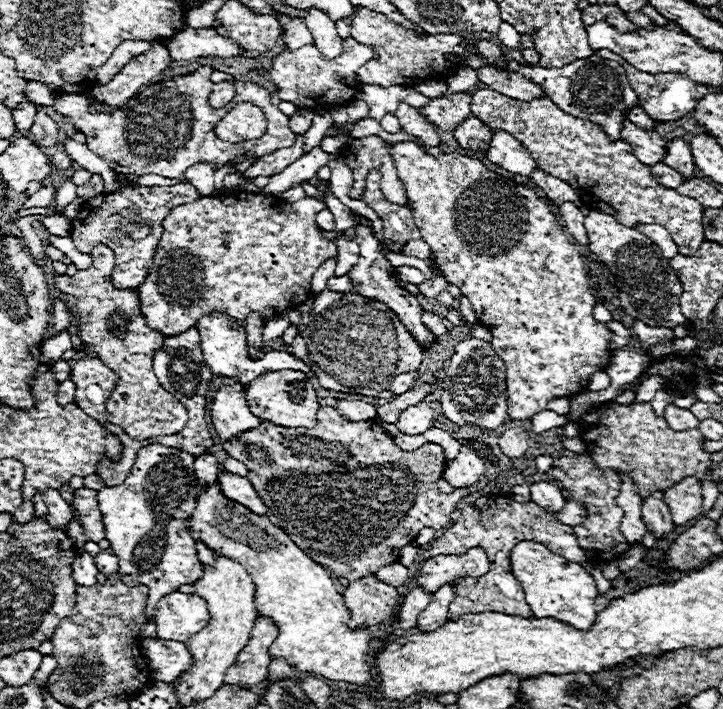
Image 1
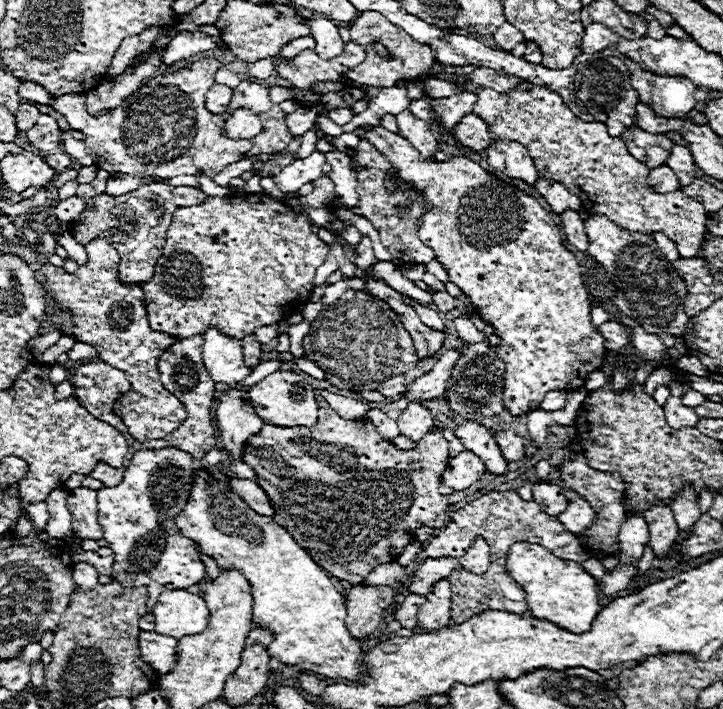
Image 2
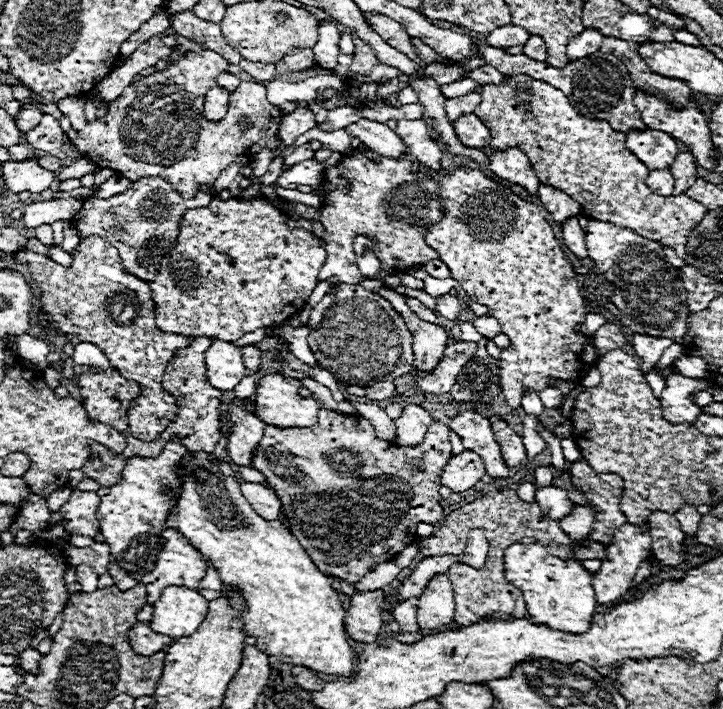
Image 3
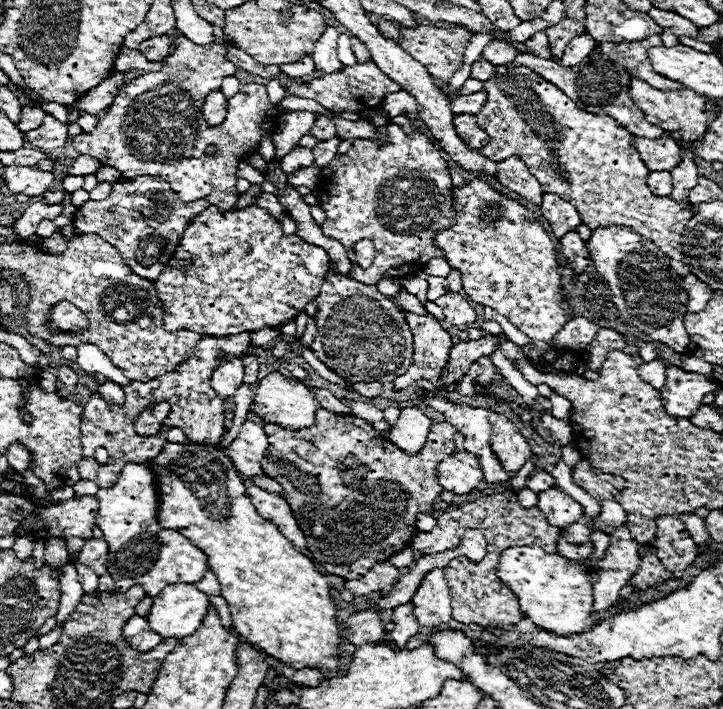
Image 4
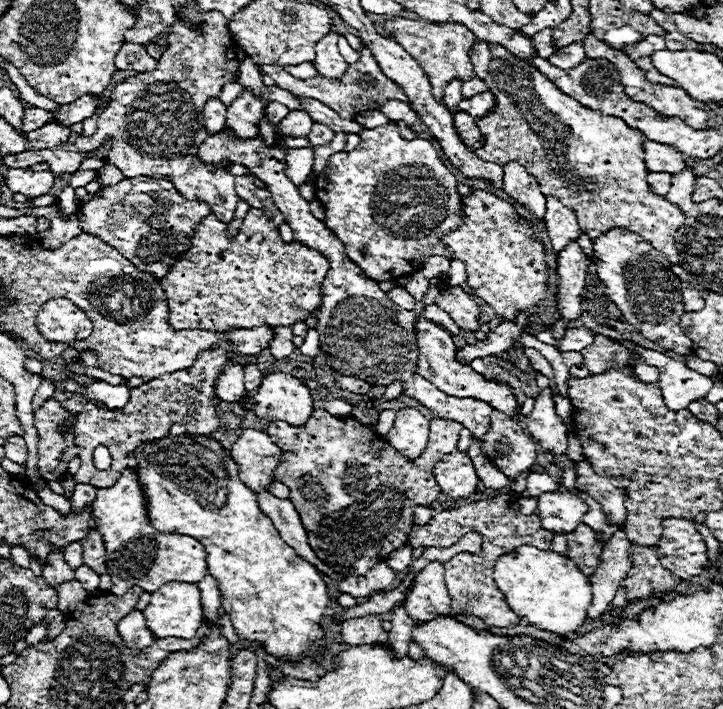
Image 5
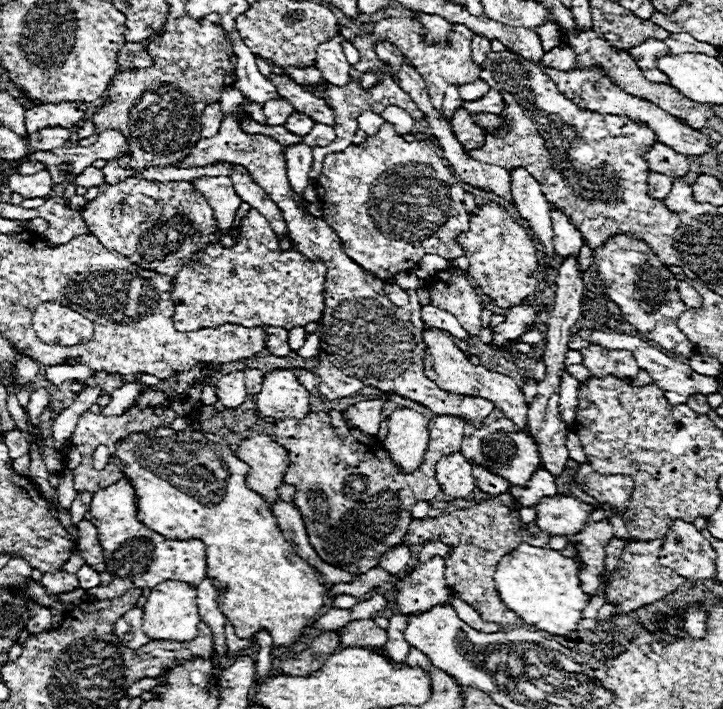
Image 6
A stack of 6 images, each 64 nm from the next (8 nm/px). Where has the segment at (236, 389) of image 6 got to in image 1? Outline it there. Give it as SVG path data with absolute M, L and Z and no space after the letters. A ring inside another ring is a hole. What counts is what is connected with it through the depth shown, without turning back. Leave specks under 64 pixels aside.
M210 312L206 316L200 318L200 322L196 324L196 330L200 332L202 338L202 350L204 350L204 360L210 366L214 376L236 376L238 382L248 384L250 380L254 380L256 376L267 372L278 371L282 369L292 369L308 373L311 368L300 360L296 360L291 354L285 351L270 351L267 357L257 360L248 358L248 344L246 344L246 330L244 324L232 324L228 314L224 312Z

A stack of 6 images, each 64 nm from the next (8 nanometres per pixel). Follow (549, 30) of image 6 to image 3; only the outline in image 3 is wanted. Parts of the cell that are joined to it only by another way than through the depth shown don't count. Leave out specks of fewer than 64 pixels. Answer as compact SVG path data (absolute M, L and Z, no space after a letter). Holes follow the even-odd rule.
M530 36L528 42L524 44L524 54L532 60L546 60L546 48L544 48L544 40L540 36Z

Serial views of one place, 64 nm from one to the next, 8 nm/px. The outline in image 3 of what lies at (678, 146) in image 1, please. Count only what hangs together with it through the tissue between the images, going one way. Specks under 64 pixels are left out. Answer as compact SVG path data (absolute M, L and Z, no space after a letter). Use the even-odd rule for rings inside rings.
M678 152L676 160L670 164L670 172L672 172L672 176L676 176L674 194L676 192L682 194L696 180L696 162L694 162L694 156L690 152Z

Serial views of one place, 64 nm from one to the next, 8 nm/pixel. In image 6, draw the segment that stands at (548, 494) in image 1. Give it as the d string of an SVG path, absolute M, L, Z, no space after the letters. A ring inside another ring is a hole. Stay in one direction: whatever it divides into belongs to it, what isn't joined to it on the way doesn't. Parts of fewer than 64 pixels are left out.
M556 494L556 496L544 496L538 506L536 506L536 524L540 524L540 528L544 528L544 532L552 534L552 536L568 536L568 534L576 534L580 532L580 528L584 528L588 514L594 508L574 496L564 496L564 494Z

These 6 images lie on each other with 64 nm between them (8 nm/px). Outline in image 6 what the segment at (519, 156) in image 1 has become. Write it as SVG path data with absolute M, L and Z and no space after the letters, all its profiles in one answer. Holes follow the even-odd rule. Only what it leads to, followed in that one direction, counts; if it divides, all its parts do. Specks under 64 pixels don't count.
M514 168L510 170L512 176L512 200L524 220L528 220L530 228L538 236L542 250L546 254L546 262L554 256L554 244L552 244L552 224L550 224L550 208L548 200L544 198L540 184L524 170Z

